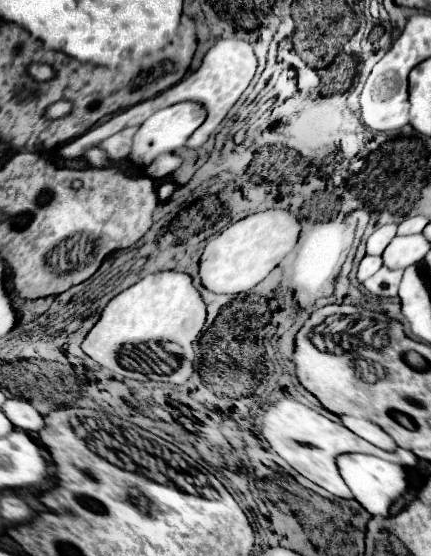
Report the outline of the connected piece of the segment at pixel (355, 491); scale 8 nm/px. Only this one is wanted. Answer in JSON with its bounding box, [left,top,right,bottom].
[336,453,410,517]

